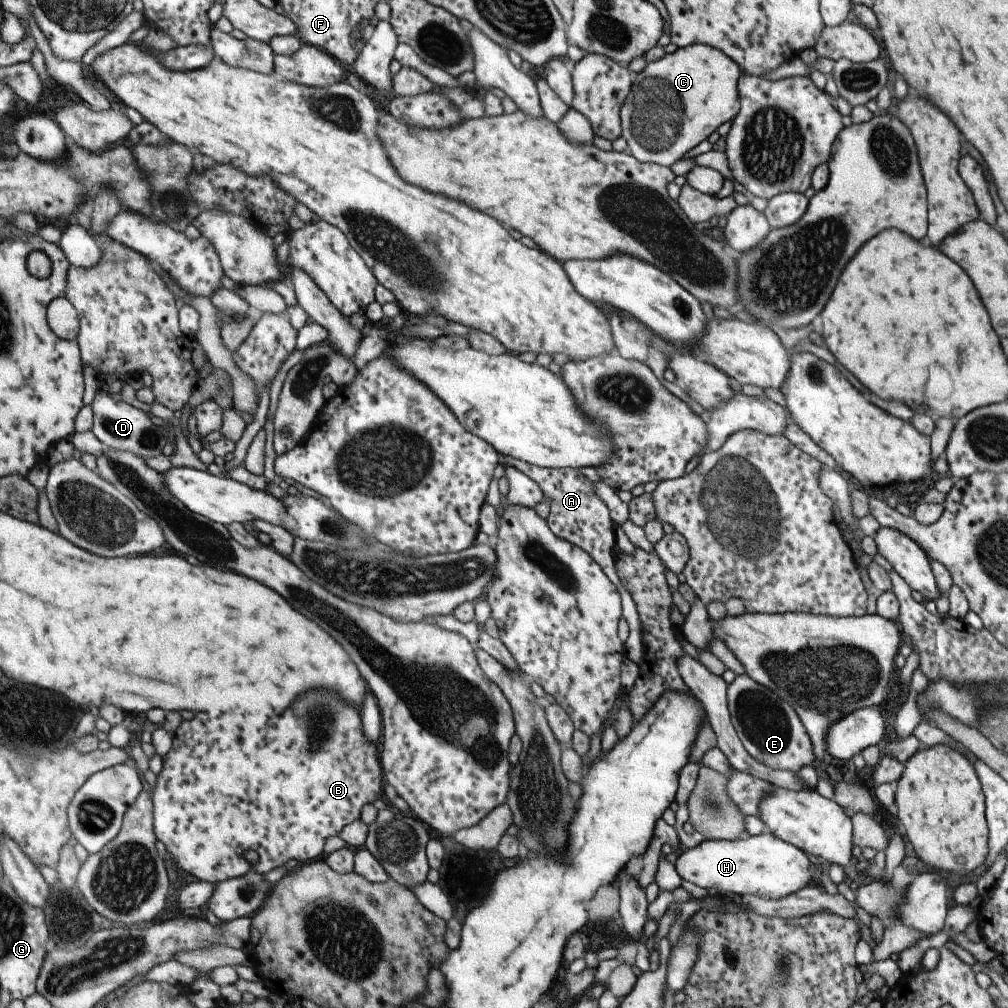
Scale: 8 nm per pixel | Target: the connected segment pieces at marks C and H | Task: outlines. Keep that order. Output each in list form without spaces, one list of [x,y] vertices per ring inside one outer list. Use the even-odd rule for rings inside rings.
[[[693,43],[648,62],[633,82],[618,115],[627,152],[642,163],[670,167],[739,110],[739,67],[719,49]]]
[[[769,832],[749,835],[749,838],[742,840],[709,839],[702,841],[692,848],[682,849],[674,862],[674,869],[680,880],[687,880],[687,882],[691,882],[703,890],[717,888],[721,895],[763,895],[772,899],[786,897],[788,894],[803,888],[811,882],[810,878],[813,872],[813,867],[802,850],[775,838]]]

